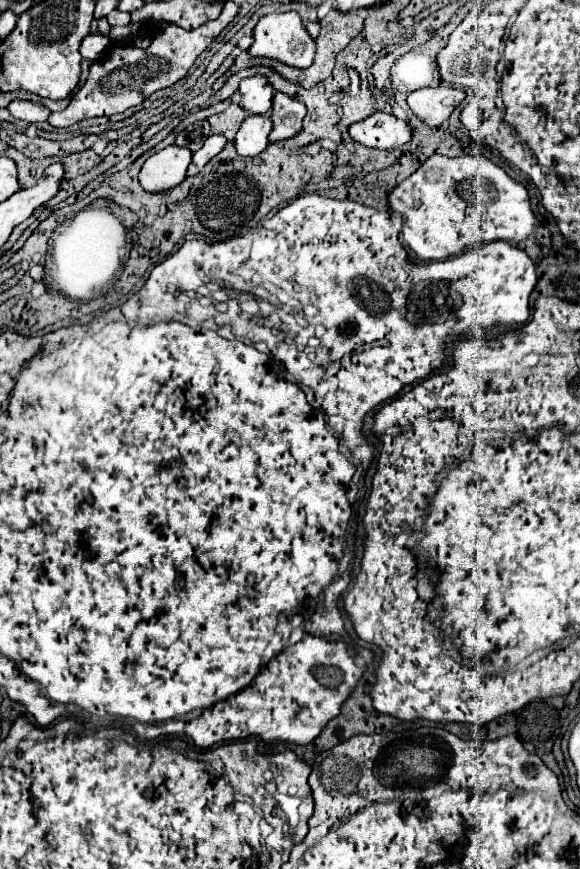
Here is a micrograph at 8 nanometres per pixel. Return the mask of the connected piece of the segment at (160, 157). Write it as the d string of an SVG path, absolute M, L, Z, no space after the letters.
M169 145L151 155L139 173L139 181L147 191L167 191L187 177L191 151L187 147Z

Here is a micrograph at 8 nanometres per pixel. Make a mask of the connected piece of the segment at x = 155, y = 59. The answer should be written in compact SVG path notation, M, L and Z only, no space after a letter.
M227 1L227 3L223 3L223 11L217 19L207 21L201 27L191 29L191 31L179 27L177 23L165 23L165 27L149 31L149 39L151 39L149 53L147 53L147 49L141 49L141 47L129 45L129 43L115 43L113 47L109 45L105 55L99 61L91 63L85 85L71 97L71 103L67 105L67 109L49 115L49 119L47 119L49 125L51 127L69 127L87 117L115 115L129 107L141 105L151 93L165 89L173 83L177 83L179 79L183 79L187 75L189 67L195 63L195 59L233 21L237 11L239 11L239 5L235 1Z

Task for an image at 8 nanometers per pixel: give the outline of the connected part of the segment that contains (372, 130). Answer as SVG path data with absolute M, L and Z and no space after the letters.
M375 111L375 115L369 115L359 123L351 123L349 135L353 141L365 147L397 149L409 141L411 129L405 121L397 119L395 115Z

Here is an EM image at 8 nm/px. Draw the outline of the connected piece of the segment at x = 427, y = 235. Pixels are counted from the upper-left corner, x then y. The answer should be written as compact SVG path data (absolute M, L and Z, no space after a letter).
M482 154L464 155L461 157L445 157L445 155L431 155L411 177L399 183L387 195L389 207L403 215L403 241L421 261L437 261L459 255L465 247L475 247L481 243L491 241L507 241L507 243L521 243L535 233L541 225L529 207L527 189L513 181L505 171Z

